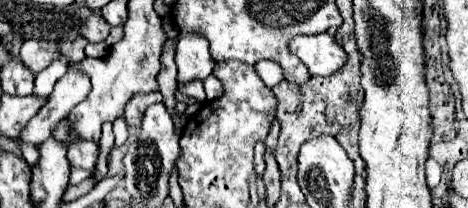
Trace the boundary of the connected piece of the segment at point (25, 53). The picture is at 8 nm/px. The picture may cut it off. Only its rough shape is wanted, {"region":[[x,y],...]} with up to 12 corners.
{"region":[[25,40],[19,54],[33,74],[57,56],[57,44]]}

